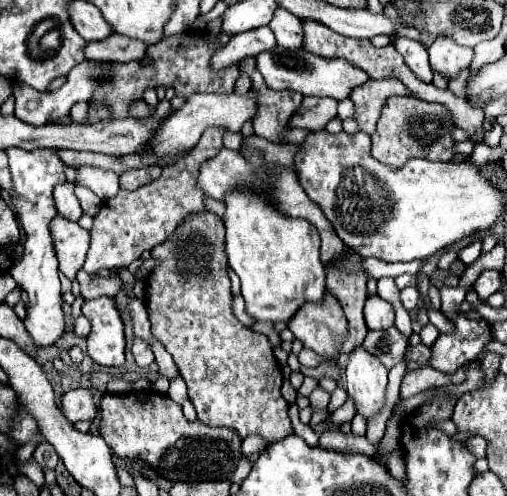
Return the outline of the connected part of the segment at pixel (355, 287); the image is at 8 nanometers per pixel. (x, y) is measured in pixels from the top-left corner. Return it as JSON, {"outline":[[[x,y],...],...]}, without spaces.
{"outline":[[[349,249],[347,259],[327,267],[327,291],[331,291],[341,303],[347,303],[347,323],[349,335],[341,347],[347,355],[363,343],[367,335],[367,325],[363,319],[363,303],[367,299],[367,277],[359,267],[359,255]]]}

